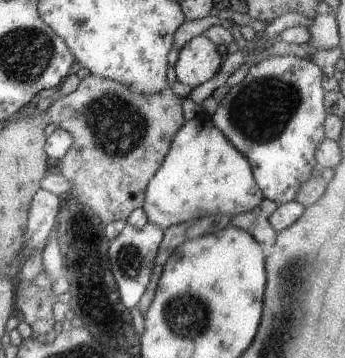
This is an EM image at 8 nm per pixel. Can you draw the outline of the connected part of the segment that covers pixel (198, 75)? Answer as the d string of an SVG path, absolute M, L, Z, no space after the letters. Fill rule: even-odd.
M202 34L193 36L178 51L174 64L176 80L183 85L195 87L209 80L221 64L221 55L217 54L216 44Z

